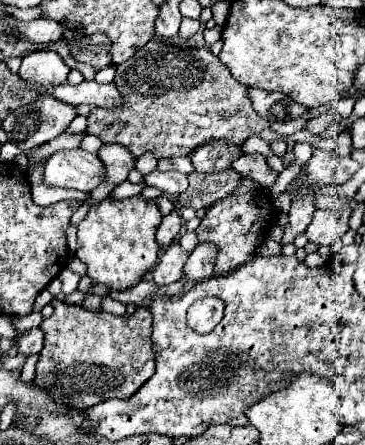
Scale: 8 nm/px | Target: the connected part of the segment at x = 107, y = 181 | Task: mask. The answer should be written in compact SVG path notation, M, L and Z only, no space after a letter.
M105 144L105 146L97 152L97 156L103 160L105 178L103 178L103 182L91 192L91 198L85 200L83 206L73 214L73 218L71 218L73 224L77 224L77 220L81 220L81 216L87 214L89 206L101 202L103 198L107 198L107 194L111 194L113 186L121 184L121 182L127 178L127 174L129 174L129 170L133 168L133 164L135 164L135 158L133 158L129 152L125 152L125 148L119 146L119 144Z

